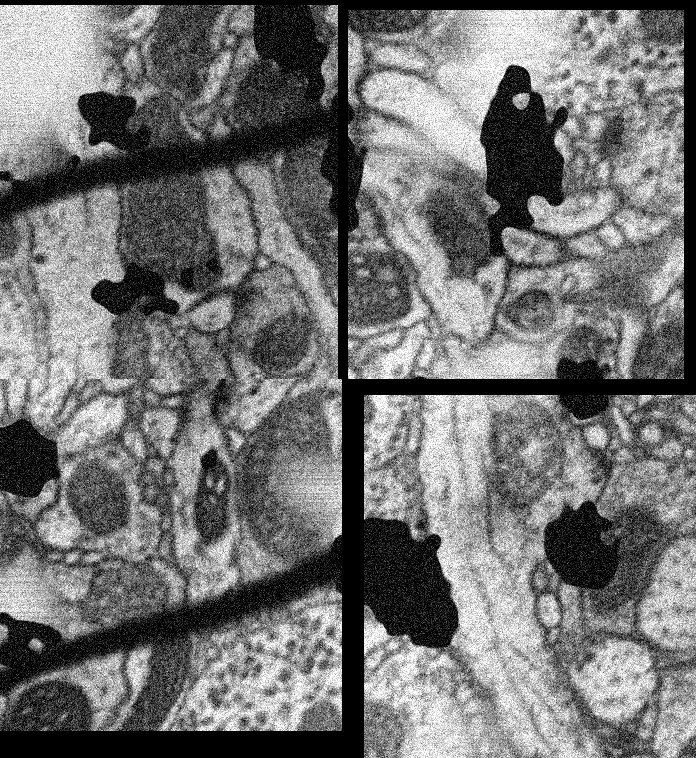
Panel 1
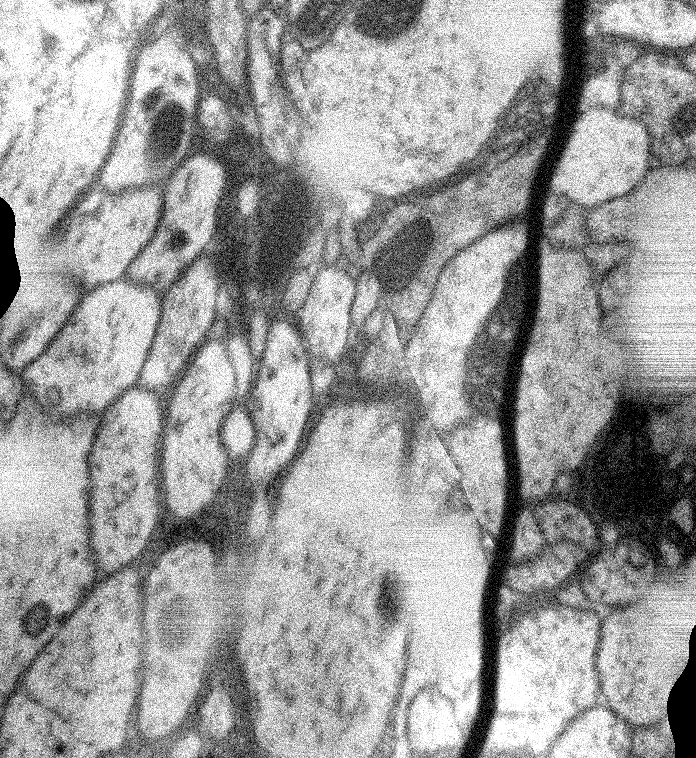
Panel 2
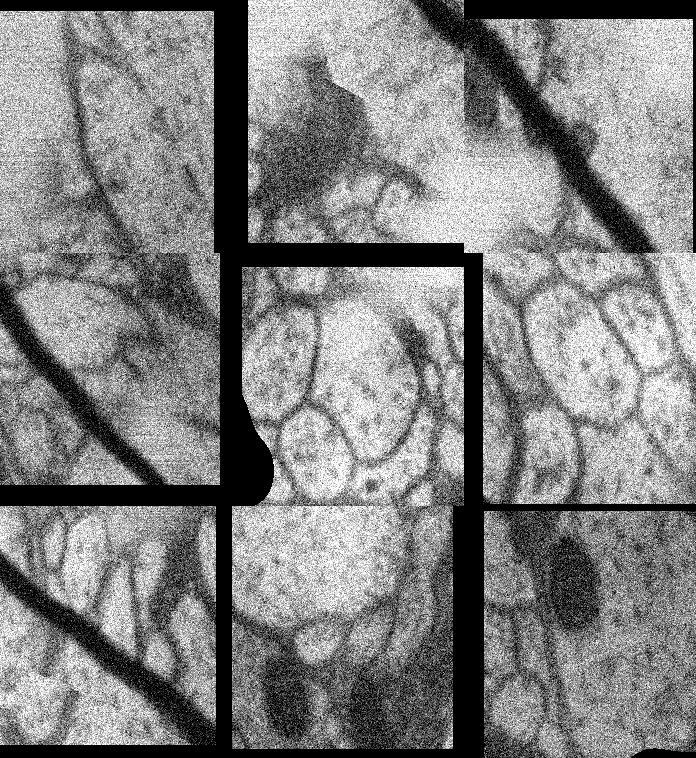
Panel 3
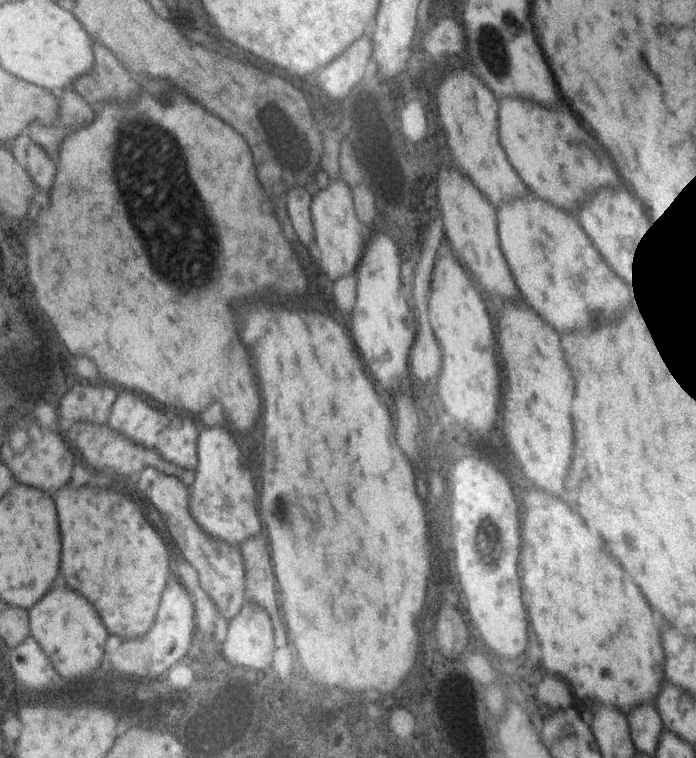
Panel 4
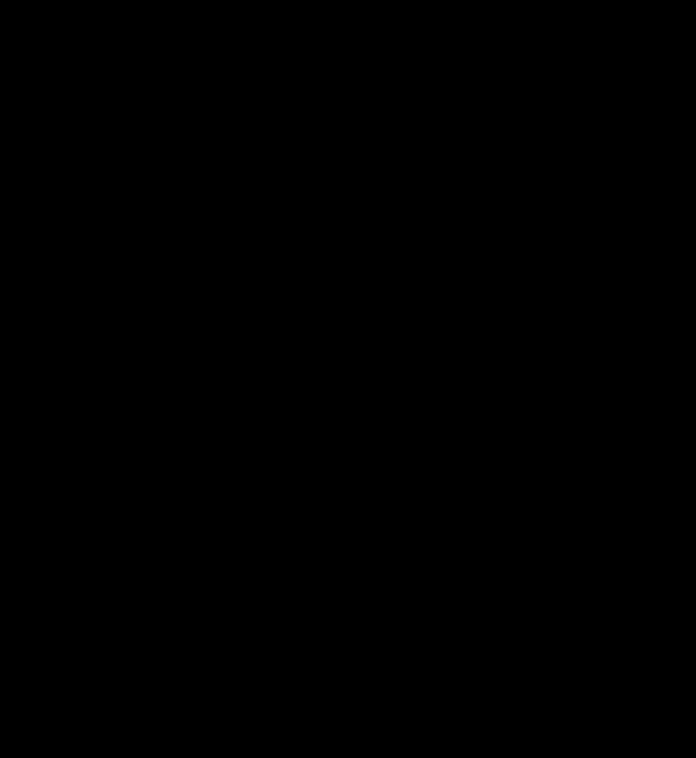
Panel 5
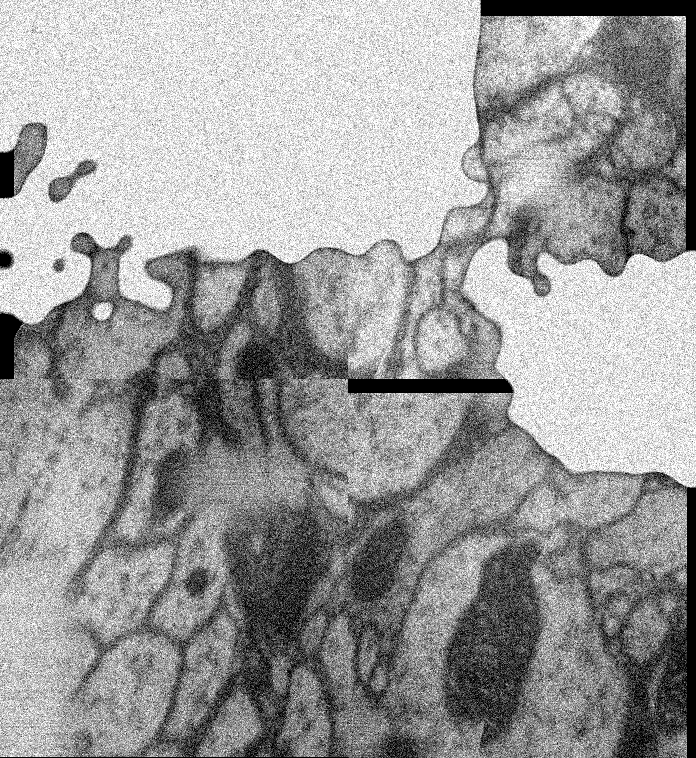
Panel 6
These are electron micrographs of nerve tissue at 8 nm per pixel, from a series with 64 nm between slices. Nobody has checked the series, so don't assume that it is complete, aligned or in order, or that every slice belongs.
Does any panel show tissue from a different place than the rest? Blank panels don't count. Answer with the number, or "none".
1

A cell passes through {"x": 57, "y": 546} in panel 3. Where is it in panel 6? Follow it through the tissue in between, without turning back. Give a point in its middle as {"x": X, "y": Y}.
{"x": 367, "y": 658}

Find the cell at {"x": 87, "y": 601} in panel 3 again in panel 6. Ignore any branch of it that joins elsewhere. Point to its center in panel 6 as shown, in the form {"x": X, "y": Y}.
{"x": 341, "y": 656}

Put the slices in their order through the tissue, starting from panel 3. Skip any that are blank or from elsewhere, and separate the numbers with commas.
3, 6, 2, 4

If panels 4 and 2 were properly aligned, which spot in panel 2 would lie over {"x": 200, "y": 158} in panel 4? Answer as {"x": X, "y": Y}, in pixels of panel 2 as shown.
{"x": 494, "y": 278}

